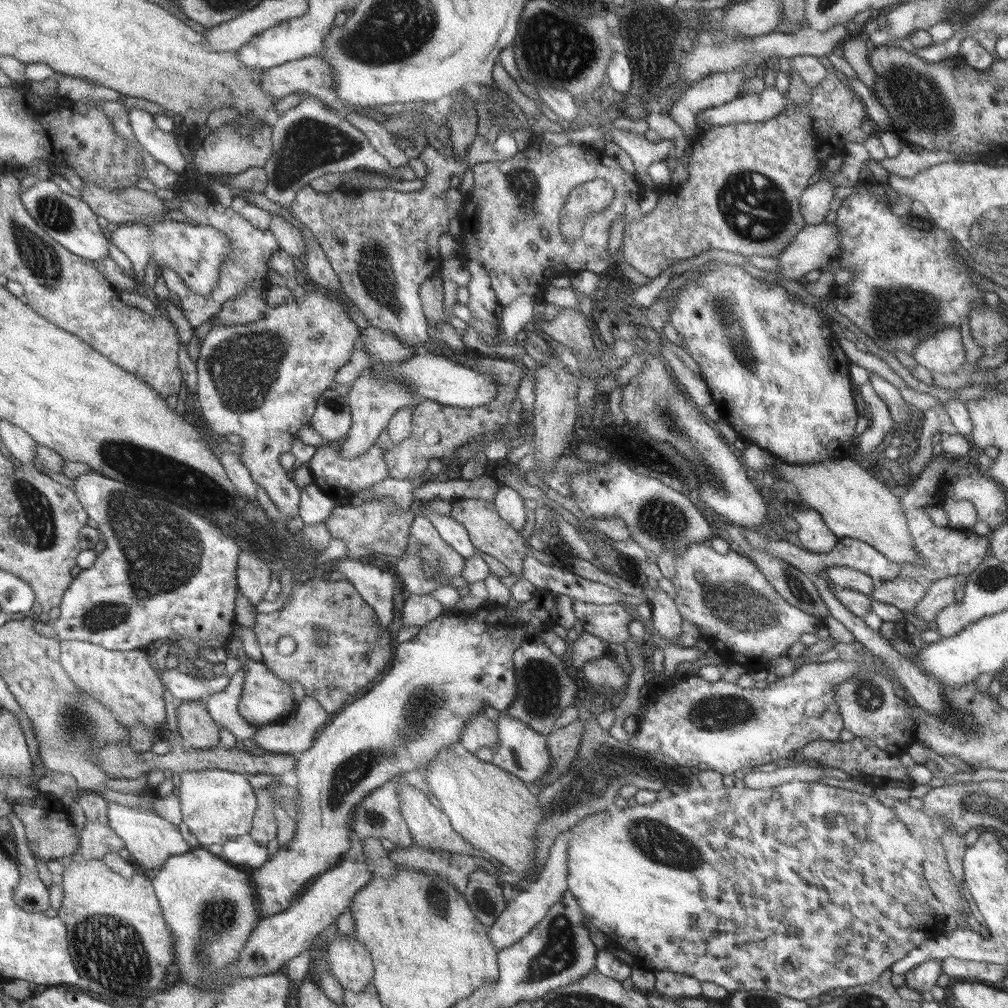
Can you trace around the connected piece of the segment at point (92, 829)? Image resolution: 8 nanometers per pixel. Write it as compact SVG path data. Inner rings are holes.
M86 822L80 832L81 842L77 856L84 860L101 860L106 854L126 848L121 838L107 824Z

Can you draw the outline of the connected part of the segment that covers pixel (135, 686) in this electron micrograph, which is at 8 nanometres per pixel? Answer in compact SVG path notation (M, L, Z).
M60 640L61 664L68 672L72 682L82 690L82 694L88 694L96 700L100 700L110 714L116 718L116 722L126 730L144 724L156 738L160 724L166 720L164 710L164 686L154 674L154 670L148 664L148 656L142 648L126 650L126 652L112 652L105 647L91 642L76 640Z

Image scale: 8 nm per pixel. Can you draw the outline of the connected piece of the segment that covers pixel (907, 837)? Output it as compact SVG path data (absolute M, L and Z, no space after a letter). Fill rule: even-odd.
M818 781L787 783L776 790L732 786L710 792L699 787L674 793L670 798L656 799L651 804L637 803L637 806L626 808L614 805L608 812L611 816L607 820L570 840L566 854L568 892L577 900L584 921L590 927L604 933L611 947L629 952L636 965L648 970L686 974L701 982L714 982L732 993L766 989L805 1001L836 988L873 983L885 970L892 970L894 963L908 955L910 950L918 948L924 940L938 938L945 931L948 906L934 894L924 878L922 858L926 858L926 842L921 842L893 810L874 802L870 796Z

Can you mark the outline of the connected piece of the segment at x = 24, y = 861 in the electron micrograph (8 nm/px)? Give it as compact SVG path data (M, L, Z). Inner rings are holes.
M14 819L15 831L18 835L18 848L22 880L16 888L16 901L26 912L42 911L51 913L49 890L39 878L36 870L36 860L33 858L29 843L25 835L25 828L19 819Z

